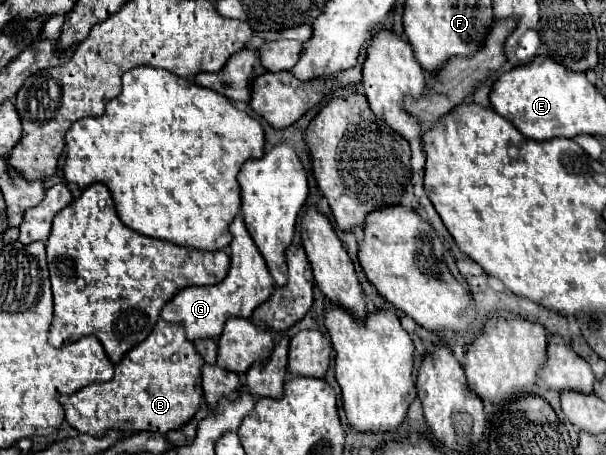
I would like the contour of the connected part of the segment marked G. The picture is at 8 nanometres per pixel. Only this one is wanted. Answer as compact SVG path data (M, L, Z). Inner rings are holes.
M235 216L229 224L229 230L233 234L231 248L231 268L223 282L213 286L187 286L183 288L173 300L169 300L161 312L161 318L173 324L179 324L189 340L195 338L219 338L223 324L229 316L243 316L249 318L251 312L267 300L267 294L271 294L273 278L265 266L265 260L261 260L261 252L257 250L253 238L249 236L245 222L241 216Z

